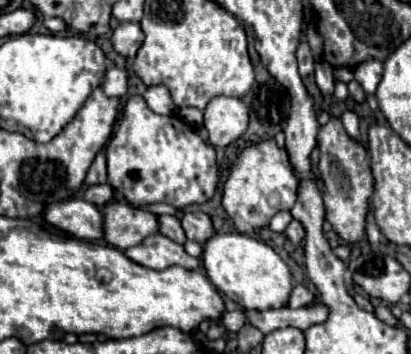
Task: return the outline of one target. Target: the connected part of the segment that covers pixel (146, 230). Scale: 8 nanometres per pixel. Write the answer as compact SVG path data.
M122 202L104 206L104 238L108 244L126 250L152 234L158 234L156 214Z

